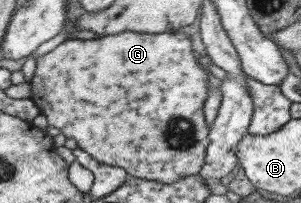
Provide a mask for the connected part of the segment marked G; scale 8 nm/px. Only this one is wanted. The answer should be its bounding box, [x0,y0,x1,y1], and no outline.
[30,31,209,184]

